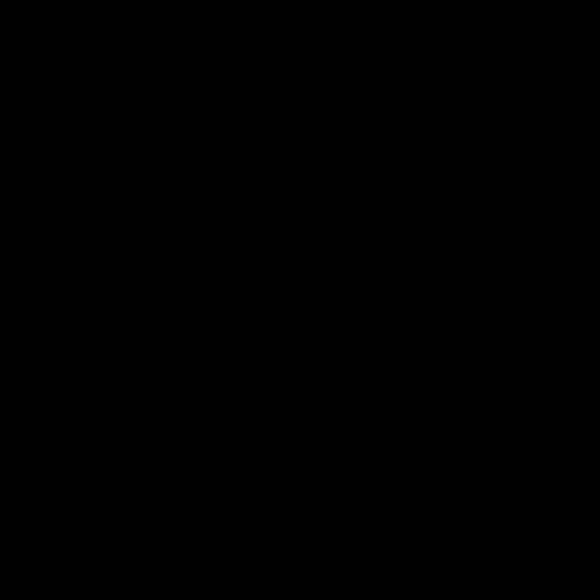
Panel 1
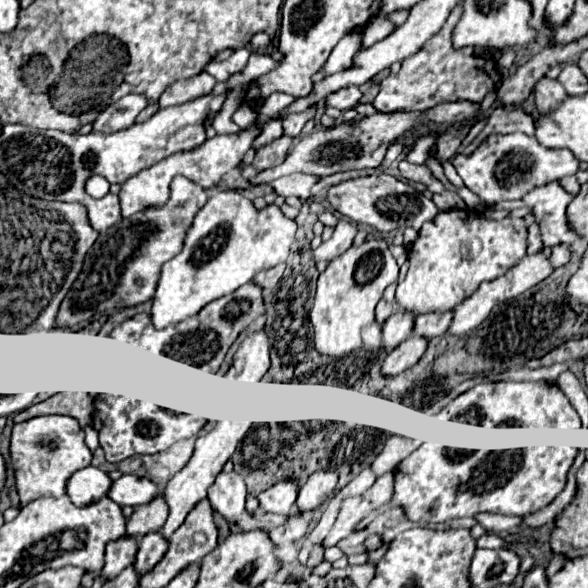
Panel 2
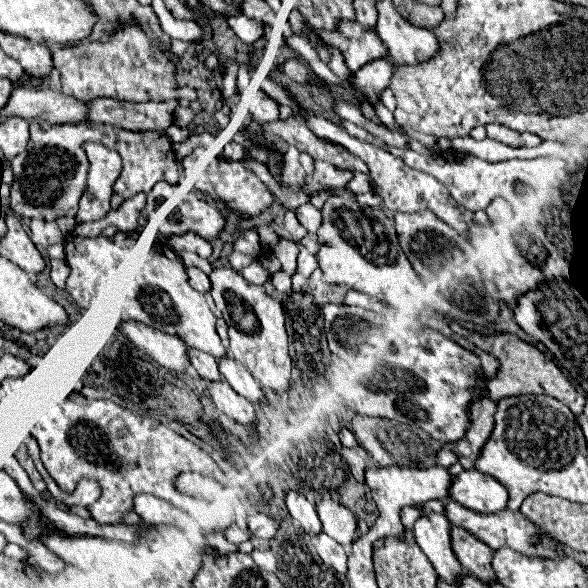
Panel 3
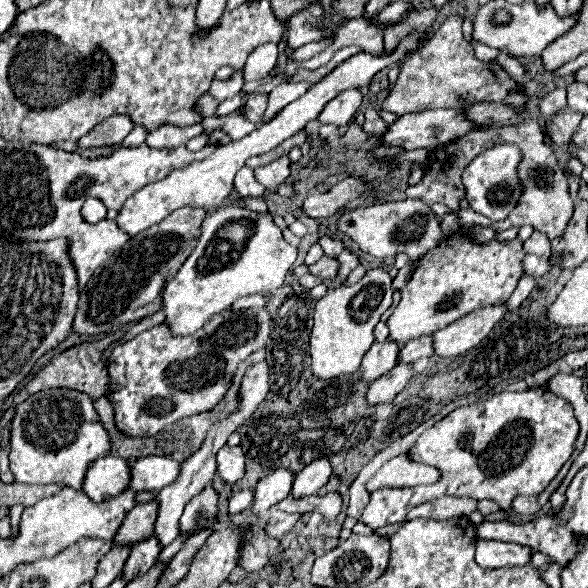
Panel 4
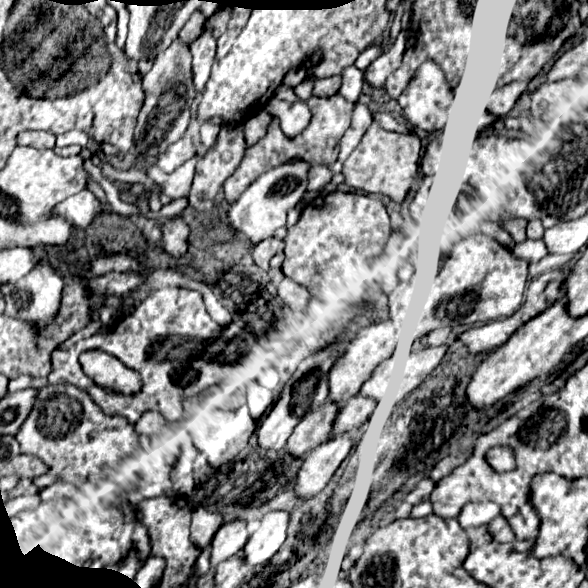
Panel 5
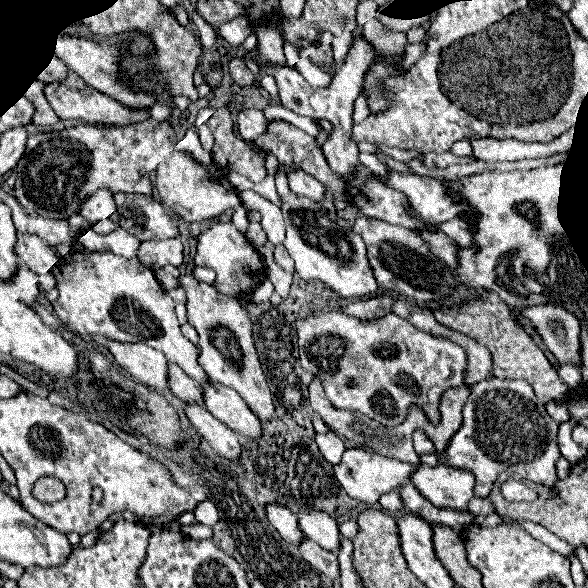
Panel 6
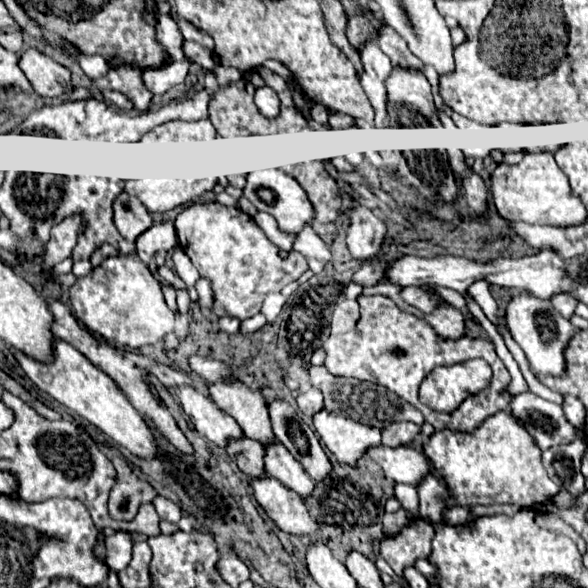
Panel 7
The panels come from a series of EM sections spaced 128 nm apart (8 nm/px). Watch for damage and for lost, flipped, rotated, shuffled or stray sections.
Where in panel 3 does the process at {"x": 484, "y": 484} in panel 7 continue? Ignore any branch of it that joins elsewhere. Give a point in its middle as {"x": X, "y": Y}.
{"x": 538, "y": 447}

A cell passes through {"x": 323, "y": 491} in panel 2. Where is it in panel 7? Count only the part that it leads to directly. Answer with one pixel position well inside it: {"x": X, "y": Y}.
{"x": 325, "y": 570}

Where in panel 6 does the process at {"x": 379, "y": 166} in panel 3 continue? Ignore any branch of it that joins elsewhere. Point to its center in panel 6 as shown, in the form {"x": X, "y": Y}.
{"x": 376, "y": 201}

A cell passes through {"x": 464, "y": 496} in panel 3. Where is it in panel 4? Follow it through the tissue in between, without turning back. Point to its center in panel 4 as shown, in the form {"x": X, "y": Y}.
{"x": 107, "y": 477}

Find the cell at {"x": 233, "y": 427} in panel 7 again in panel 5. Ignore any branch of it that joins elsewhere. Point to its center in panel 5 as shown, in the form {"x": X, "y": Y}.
{"x": 412, "y": 368}

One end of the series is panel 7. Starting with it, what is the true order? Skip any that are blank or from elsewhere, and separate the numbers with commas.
7, 5, 6, 3, 4, 2

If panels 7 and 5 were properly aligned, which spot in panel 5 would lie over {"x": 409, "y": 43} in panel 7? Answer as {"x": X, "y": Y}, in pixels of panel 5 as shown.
{"x": 160, "y": 48}

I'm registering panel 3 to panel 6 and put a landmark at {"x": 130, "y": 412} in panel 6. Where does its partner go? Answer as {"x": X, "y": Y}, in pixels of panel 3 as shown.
{"x": 169, "y": 409}

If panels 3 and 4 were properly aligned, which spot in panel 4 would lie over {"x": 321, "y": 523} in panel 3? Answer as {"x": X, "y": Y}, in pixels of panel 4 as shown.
{"x": 281, "y": 505}

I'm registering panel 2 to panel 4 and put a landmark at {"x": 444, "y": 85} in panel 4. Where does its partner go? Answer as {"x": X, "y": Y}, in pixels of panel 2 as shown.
{"x": 445, "y": 79}

